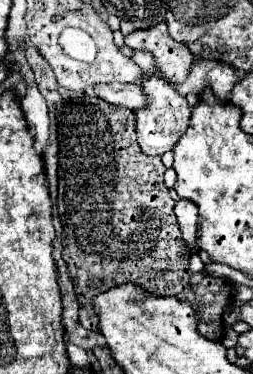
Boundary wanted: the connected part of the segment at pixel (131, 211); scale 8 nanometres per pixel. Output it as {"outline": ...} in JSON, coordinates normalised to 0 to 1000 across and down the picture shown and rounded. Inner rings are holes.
{"outline":[[[324,257],[324,262],[300,262],[300,267],[253,267],[221,283],[221,316],[229,316],[229,380],[237,380],[237,439],[229,439],[229,561],[237,561],[237,588],[245,588],[245,636],[253,636],[253,674],[245,674],[245,690],[269,711],[269,727],[277,727],[277,743],[292,754],[292,781],[300,781],[300,797],[316,807],[316,866],[332,877],[364,877],[364,882],[395,882],[387,872],[387,845],[364,824],[364,802],[379,786],[443,770],[443,765],[474,765],[474,759],[538,759],[553,765],[561,775],[577,775],[585,786],[601,791],[688,791],[704,802],[727,802],[727,807],[751,807],[759,824],[783,834],[791,845],[791,861],[814,861],[814,872],[791,872],[791,893],[814,898],[822,909],[870,909],[885,898],[885,866],[877,866],[877,829],[893,813],[909,813],[917,802],[917,754],[901,749],[877,749],[870,743],[870,759],[862,754],[838,754],[838,759],[751,759],[751,727],[743,727],[743,695],[751,695],[751,663],[735,658],[735,647],[719,642],[719,620],[711,620],[711,604],[704,604],[704,588],[688,578],[688,535],[672,529],[664,519],[664,503],[648,497],[648,439],[632,428],[632,417],[585,417],[585,412],[561,412],[553,406],[553,390],[538,380],[538,310],[530,299],[514,299],[506,289],[466,289],[451,278],[427,278],[395,262],[372,262],[372,257]]]}

